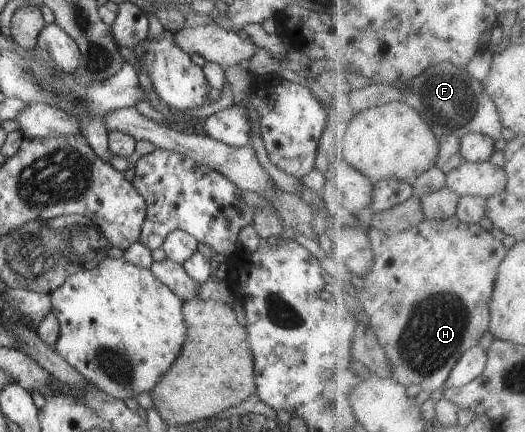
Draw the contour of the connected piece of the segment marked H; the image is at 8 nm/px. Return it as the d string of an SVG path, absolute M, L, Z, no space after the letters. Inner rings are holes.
M457 215L447 220L431 220L428 218L420 225L414 226L404 233L391 236L376 227L371 226L369 231L371 240L376 252L376 263L374 269L362 278L366 284L366 289L360 293L360 299L364 299L366 311L372 315L374 319L374 329L380 338L380 341L385 345L386 351L390 356L393 368L395 369L394 379L398 380L407 388L410 386L422 386L425 391L432 393L436 389L442 390L445 388L446 382L452 375L454 368L461 362L462 356L476 347L482 337L491 329L491 321L493 318L493 311L491 303L493 302L493 295L497 286L497 281L500 275L502 263L508 257L509 250L506 245L497 239L488 229L484 229L480 224L469 224L465 220L461 220Z

